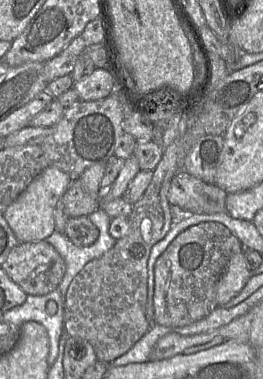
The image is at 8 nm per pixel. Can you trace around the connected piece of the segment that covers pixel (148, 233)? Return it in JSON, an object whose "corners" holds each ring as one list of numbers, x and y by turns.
{"corners":[[180,142,164,149,161,161,142,198,133,205,129,233,112,249,87,263,71,282,65,300,64,328,70,337,88,341,99,361,112,363,127,353,151,328,145,315,148,292,148,259,152,247,172,226,167,196,171,180,179,172]]}

